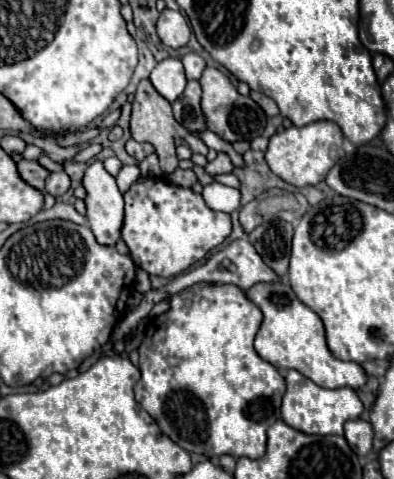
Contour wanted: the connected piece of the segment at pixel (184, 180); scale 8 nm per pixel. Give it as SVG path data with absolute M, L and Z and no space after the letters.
M177 169L177 171L173 171L169 175L169 183L171 185L179 185L179 187L191 187L193 183L197 183L197 177L195 177L193 169L187 169L187 171Z

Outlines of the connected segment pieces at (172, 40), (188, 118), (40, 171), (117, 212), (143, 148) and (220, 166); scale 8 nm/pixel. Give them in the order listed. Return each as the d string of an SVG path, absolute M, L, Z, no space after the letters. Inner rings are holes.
M165 9L157 21L157 33L161 37L161 41L167 45L167 47L173 47L173 49L179 49L183 45L189 43L189 37L191 37L191 27L187 23L187 19L179 13L179 11L171 11L171 9Z
M189 81L185 91L183 91L183 95L173 103L173 115L187 131L205 129L199 99L201 99L199 81Z
M21 159L17 163L17 169L19 169L19 175L35 189L39 191L45 191L45 181L47 177L51 175L45 167L39 165L39 161L27 161L27 159Z
M93 161L85 169L83 187L87 191L87 197L85 197L87 221L89 221L91 231L95 233L95 239L101 245L115 245L115 241L119 239L119 233L121 233L121 225L123 225L123 195L117 189L115 177L105 171L101 161Z
M131 139L131 155L135 157L135 159L145 159L149 153L153 153L155 151L155 147L151 147L151 143L137 143L137 141L133 141Z
M219 153L215 161L211 161L205 171L209 175L217 175L217 173L229 173L231 171L231 161L229 161L229 155L227 153Z

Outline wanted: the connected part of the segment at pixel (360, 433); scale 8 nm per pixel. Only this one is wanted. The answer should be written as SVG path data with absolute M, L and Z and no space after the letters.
M353 419L345 423L345 439L349 443L349 447L359 455L367 455L371 451L371 443L373 443L373 429L367 421L363 419Z

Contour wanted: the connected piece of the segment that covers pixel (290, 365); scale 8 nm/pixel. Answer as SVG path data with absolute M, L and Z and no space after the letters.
M285 281L257 283L247 291L247 297L263 311L263 323L255 339L255 351L259 353L261 359L271 363L279 371L295 369L313 383L317 383L319 387L327 389L339 389L339 387L359 389L367 383L367 373L359 363L339 361L333 357L333 353L325 343L325 331L319 315L297 299L289 283Z

